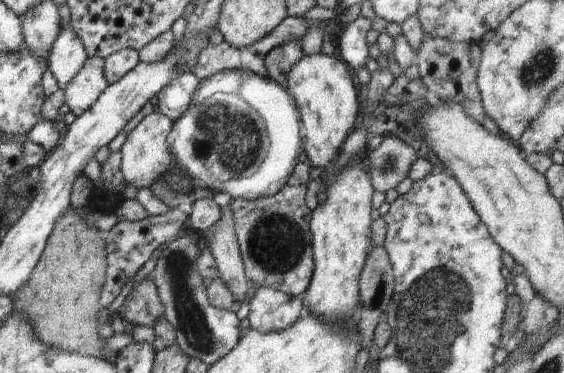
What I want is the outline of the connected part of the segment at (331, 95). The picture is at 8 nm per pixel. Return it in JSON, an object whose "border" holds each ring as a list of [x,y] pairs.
{"border":[[[322,53],[304,56],[288,72],[287,90],[295,99],[300,114],[300,134],[307,162],[310,167],[328,167],[337,159],[348,135],[357,129],[361,117],[360,97],[348,66],[342,60]]]}

